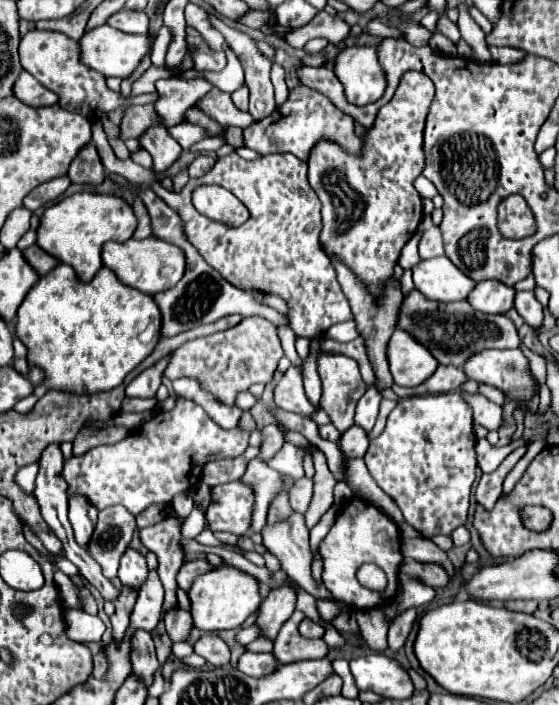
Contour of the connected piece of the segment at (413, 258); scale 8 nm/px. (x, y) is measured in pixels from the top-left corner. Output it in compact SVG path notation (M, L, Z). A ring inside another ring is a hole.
M416 233L406 243L406 247L402 249L402 255L400 255L400 261L398 261L402 269L412 269L420 261L420 257L418 257L418 239L420 239L420 233Z

